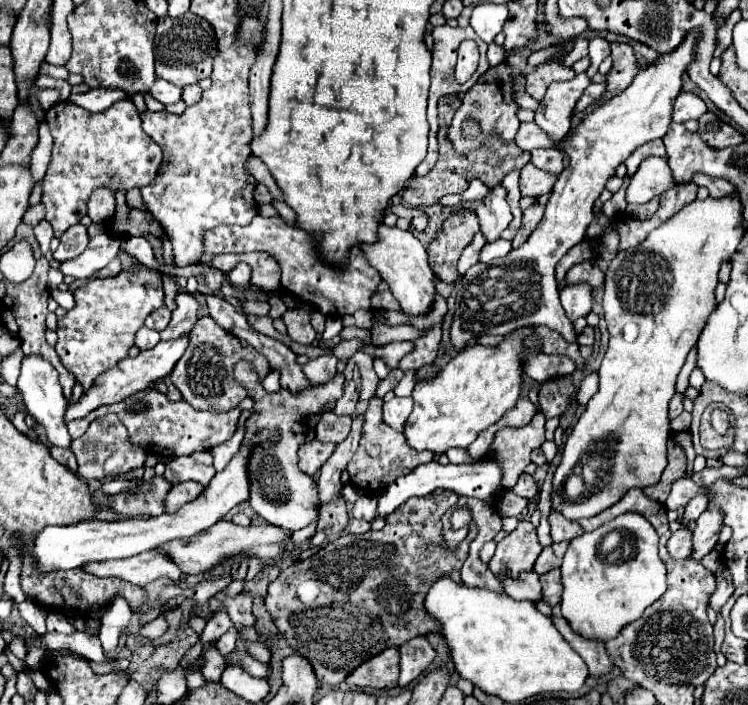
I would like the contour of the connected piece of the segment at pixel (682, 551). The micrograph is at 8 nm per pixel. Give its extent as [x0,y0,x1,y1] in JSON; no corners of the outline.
[669,526,691,560]

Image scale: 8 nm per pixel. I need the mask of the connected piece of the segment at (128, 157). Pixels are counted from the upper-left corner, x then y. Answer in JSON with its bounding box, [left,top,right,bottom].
[41,98,163,238]

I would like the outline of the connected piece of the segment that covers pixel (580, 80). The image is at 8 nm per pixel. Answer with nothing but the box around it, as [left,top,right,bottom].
[535,72,591,140]

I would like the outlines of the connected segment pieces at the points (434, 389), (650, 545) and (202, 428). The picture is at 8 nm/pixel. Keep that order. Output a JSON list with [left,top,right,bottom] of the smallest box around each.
[[405,328,533,454],[561,514,667,642],[67,388,241,458]]

